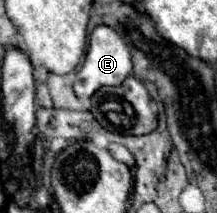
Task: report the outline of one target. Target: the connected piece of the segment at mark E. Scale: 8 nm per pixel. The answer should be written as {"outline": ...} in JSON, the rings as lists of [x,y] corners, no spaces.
{"outline":[[[97,25],[91,31],[89,49],[87,49],[85,61],[77,73],[73,91],[77,97],[91,97],[97,89],[101,89],[105,85],[121,85],[129,73],[131,73],[131,53],[129,53],[125,41],[111,27]]]}

